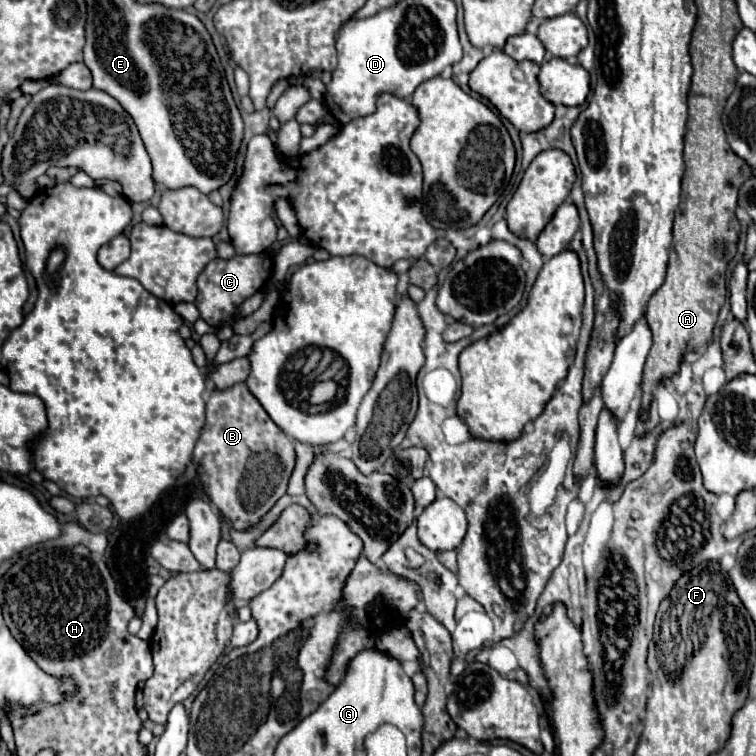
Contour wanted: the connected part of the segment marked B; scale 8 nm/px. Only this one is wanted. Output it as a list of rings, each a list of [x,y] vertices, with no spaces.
[[[245,382],[225,390],[211,390],[207,424],[195,444],[193,462],[197,464],[203,492],[235,530],[249,530],[287,494],[295,460],[293,440],[269,418]]]

